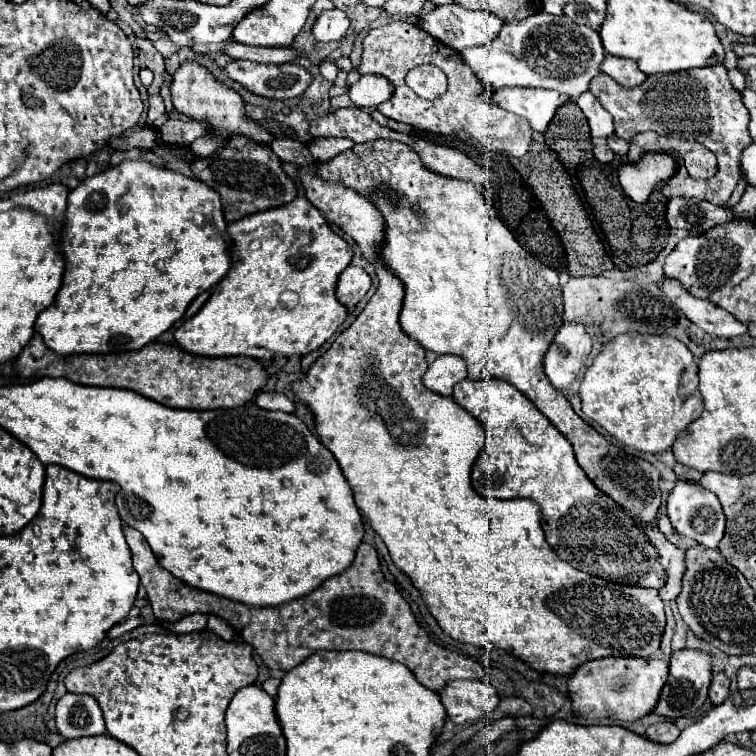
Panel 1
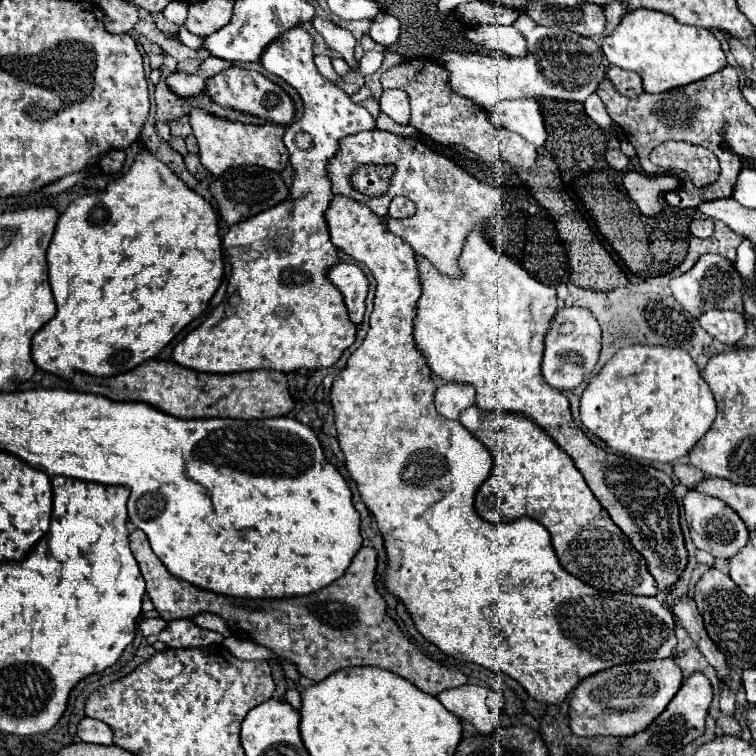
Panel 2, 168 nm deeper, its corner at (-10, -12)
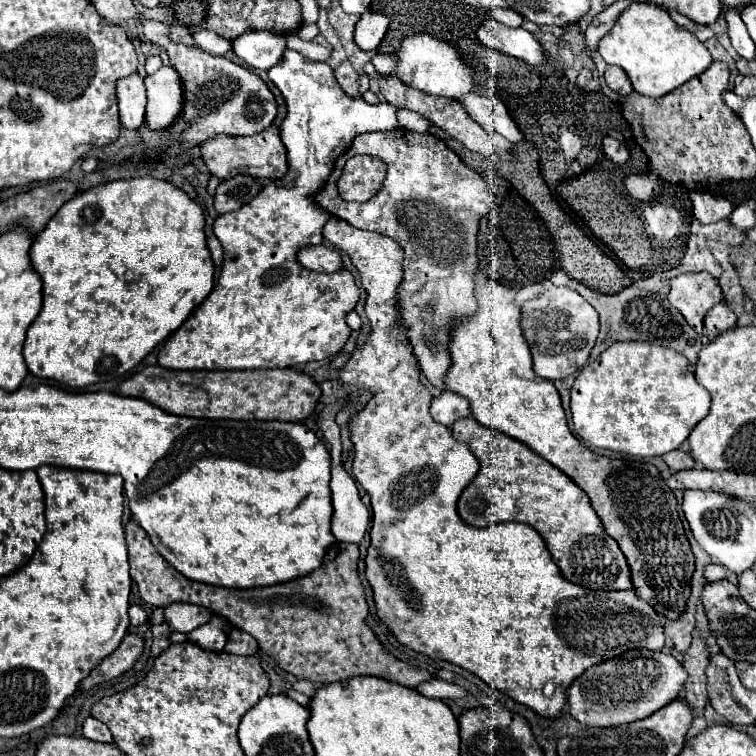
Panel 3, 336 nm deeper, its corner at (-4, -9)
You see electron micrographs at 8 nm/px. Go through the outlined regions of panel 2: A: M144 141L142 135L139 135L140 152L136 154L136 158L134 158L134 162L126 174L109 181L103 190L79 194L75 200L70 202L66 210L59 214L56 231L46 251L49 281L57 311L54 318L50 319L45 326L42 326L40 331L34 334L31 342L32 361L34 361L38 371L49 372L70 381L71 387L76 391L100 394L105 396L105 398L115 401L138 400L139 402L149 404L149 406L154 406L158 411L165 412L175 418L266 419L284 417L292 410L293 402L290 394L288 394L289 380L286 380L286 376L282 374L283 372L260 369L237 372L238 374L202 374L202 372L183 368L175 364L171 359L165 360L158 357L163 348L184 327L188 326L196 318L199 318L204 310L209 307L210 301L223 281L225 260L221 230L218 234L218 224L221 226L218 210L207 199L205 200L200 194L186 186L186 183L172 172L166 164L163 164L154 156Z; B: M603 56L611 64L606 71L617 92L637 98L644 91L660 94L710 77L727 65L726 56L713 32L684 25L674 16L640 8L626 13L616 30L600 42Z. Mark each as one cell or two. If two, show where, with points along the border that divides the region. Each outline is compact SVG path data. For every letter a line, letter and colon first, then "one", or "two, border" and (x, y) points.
A: two, border (158, 357), (143, 361), (123, 373), (107, 378), (77, 372), (70, 381)
B: two, border (610, 65), (635, 71), (641, 78), (642, 86), (645, 90)

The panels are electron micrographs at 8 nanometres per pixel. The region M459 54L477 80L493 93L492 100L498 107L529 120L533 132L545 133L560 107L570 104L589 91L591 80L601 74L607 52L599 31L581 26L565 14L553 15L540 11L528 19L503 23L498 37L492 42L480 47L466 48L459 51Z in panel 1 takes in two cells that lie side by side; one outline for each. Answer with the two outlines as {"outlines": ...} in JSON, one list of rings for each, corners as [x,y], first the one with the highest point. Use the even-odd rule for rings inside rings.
{"outlines":[[[[540,11],[528,19],[503,23],[498,37],[480,47],[459,51],[473,75],[486,90],[503,87],[534,87],[557,90],[575,101],[589,91],[592,79],[601,74],[606,59],[599,31],[577,24],[565,14]]],[[[503,87],[493,92],[498,107],[529,120],[533,132],[545,133],[560,107],[572,98],[557,90],[534,87]]]]}

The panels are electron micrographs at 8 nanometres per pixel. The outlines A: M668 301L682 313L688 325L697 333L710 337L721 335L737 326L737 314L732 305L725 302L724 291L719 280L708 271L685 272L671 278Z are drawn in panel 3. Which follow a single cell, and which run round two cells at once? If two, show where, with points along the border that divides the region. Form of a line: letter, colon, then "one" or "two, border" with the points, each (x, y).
A: two, border (724, 302), (717, 302), (705, 313), (702, 319), (702, 329), (704, 332)

